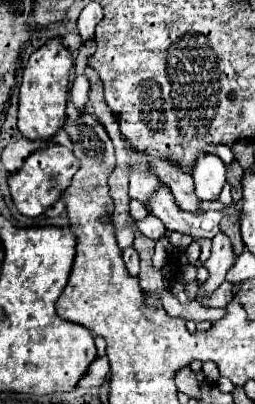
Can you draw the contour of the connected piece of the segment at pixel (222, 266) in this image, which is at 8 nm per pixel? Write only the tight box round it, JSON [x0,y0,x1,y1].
[197,234,237,306]

